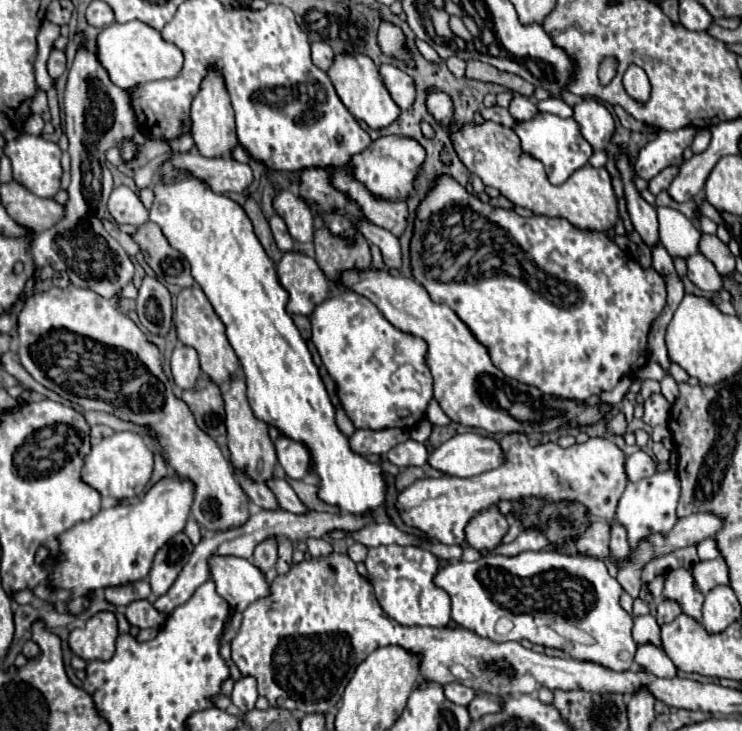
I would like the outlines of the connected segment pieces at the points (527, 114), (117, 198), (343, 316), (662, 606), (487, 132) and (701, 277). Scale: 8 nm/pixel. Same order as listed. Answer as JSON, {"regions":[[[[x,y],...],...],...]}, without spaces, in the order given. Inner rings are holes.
{"regions":[[[[515,95],[513,101],[511,101],[511,107],[509,107],[511,115],[517,119],[517,121],[527,121],[527,119],[533,119],[539,111],[537,111],[537,105],[533,101],[529,101],[527,97],[523,95]]],[[[115,187],[109,197],[109,213],[117,223],[129,223],[129,225],[143,225],[149,221],[149,211],[141,203],[135,191],[129,187]]],[[[343,291],[339,295],[333,295],[325,299],[315,311],[313,311],[313,343],[321,355],[321,361],[327,369],[327,373],[333,377],[337,385],[337,397],[343,401],[341,407],[351,419],[351,423],[357,429],[387,429],[387,427],[401,427],[405,431],[411,431],[421,417],[425,417],[427,403],[433,397],[433,377],[429,373],[429,367],[425,363],[427,355],[427,343],[419,337],[407,335],[393,327],[383,313],[363,295],[355,291]],[[411,365],[413,367],[413,377],[419,383],[419,391],[393,391],[391,393],[391,375],[403,367]]],[[[663,599],[659,605],[657,605],[657,623],[663,625],[663,623],[671,623],[683,609],[679,607],[679,603],[675,603],[673,599]]],[[[493,121],[463,123],[457,131],[451,133],[451,141],[461,163],[487,187],[495,187],[497,191],[501,191],[501,195],[505,195],[513,205],[525,207],[545,217],[565,217],[579,229],[609,231],[617,223],[617,197],[611,187],[611,177],[603,167],[595,169],[591,165],[585,165],[575,171],[565,183],[551,185],[539,159],[531,159],[531,155],[527,155],[519,147],[519,137],[515,135],[515,131]]],[[[695,253],[695,255],[687,257],[687,269],[689,269],[687,277],[701,291],[707,291],[707,293],[723,291],[721,275],[715,271],[715,267],[711,267],[711,261],[707,261],[701,253]]]]}

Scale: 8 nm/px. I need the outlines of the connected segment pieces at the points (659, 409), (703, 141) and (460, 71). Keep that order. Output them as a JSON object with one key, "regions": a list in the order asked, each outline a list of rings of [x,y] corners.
{"regions":[[[[657,393],[657,395],[651,395],[647,401],[645,401],[645,411],[643,411],[643,421],[651,427],[655,425],[663,425],[667,423],[667,417],[669,417],[669,409],[671,405],[667,403],[667,399]]],[[[701,129],[701,131],[695,135],[695,139],[693,139],[693,145],[691,145],[693,153],[703,153],[703,151],[707,149],[709,141],[711,141],[711,133],[709,133],[709,129]]],[[[449,57],[449,59],[445,61],[445,65],[447,65],[447,69],[449,69],[457,79],[465,77],[465,61],[463,61],[463,59],[459,59],[459,57]]]]}

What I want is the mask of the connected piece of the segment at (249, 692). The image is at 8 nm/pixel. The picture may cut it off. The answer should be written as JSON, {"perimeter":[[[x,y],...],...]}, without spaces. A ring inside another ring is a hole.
{"perimeter":[[[245,675],[239,681],[235,681],[231,701],[241,711],[251,711],[255,707],[255,701],[257,701],[257,681],[255,681],[255,677]]]}

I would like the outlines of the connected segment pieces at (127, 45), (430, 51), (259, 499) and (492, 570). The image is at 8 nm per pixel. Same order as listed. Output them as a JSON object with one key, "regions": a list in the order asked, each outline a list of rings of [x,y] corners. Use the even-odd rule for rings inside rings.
{"regions":[[[[141,21],[113,23],[97,37],[97,57],[109,71],[109,77],[121,89],[131,89],[157,79],[173,79],[183,69],[183,53],[173,43],[167,43],[161,33]]],[[[415,41],[415,45],[417,45],[417,49],[419,49],[419,53],[427,59],[427,61],[431,61],[431,63],[441,63],[441,57],[435,53],[435,49],[429,45],[429,43],[425,43],[425,41]]],[[[235,469],[235,475],[239,479],[239,485],[243,487],[243,491],[249,495],[249,499],[255,505],[259,505],[263,509],[277,509],[279,507],[275,495],[271,493],[271,489],[265,483],[255,483],[253,479],[247,479],[247,473],[243,473],[239,469]]],[[[523,551],[519,555],[507,557],[507,555],[485,555],[473,563],[465,561],[453,561],[445,569],[439,569],[435,577],[437,587],[445,589],[453,601],[453,621],[479,637],[491,639],[495,643],[501,641],[521,641],[529,639],[531,643],[539,643],[543,647],[557,647],[569,653],[575,659],[581,661],[593,661],[601,663],[613,671],[627,671],[633,665],[633,657],[637,651],[637,643],[631,637],[633,619],[623,607],[619,605],[621,585],[615,577],[609,575],[605,563],[595,557],[573,557],[563,555],[557,551]],[[499,617],[507,617],[515,623],[511,637],[501,637],[495,633],[495,623]],[[553,623],[569,623],[577,629],[591,635],[591,643],[571,643],[563,635],[559,635],[553,629]]]]}

